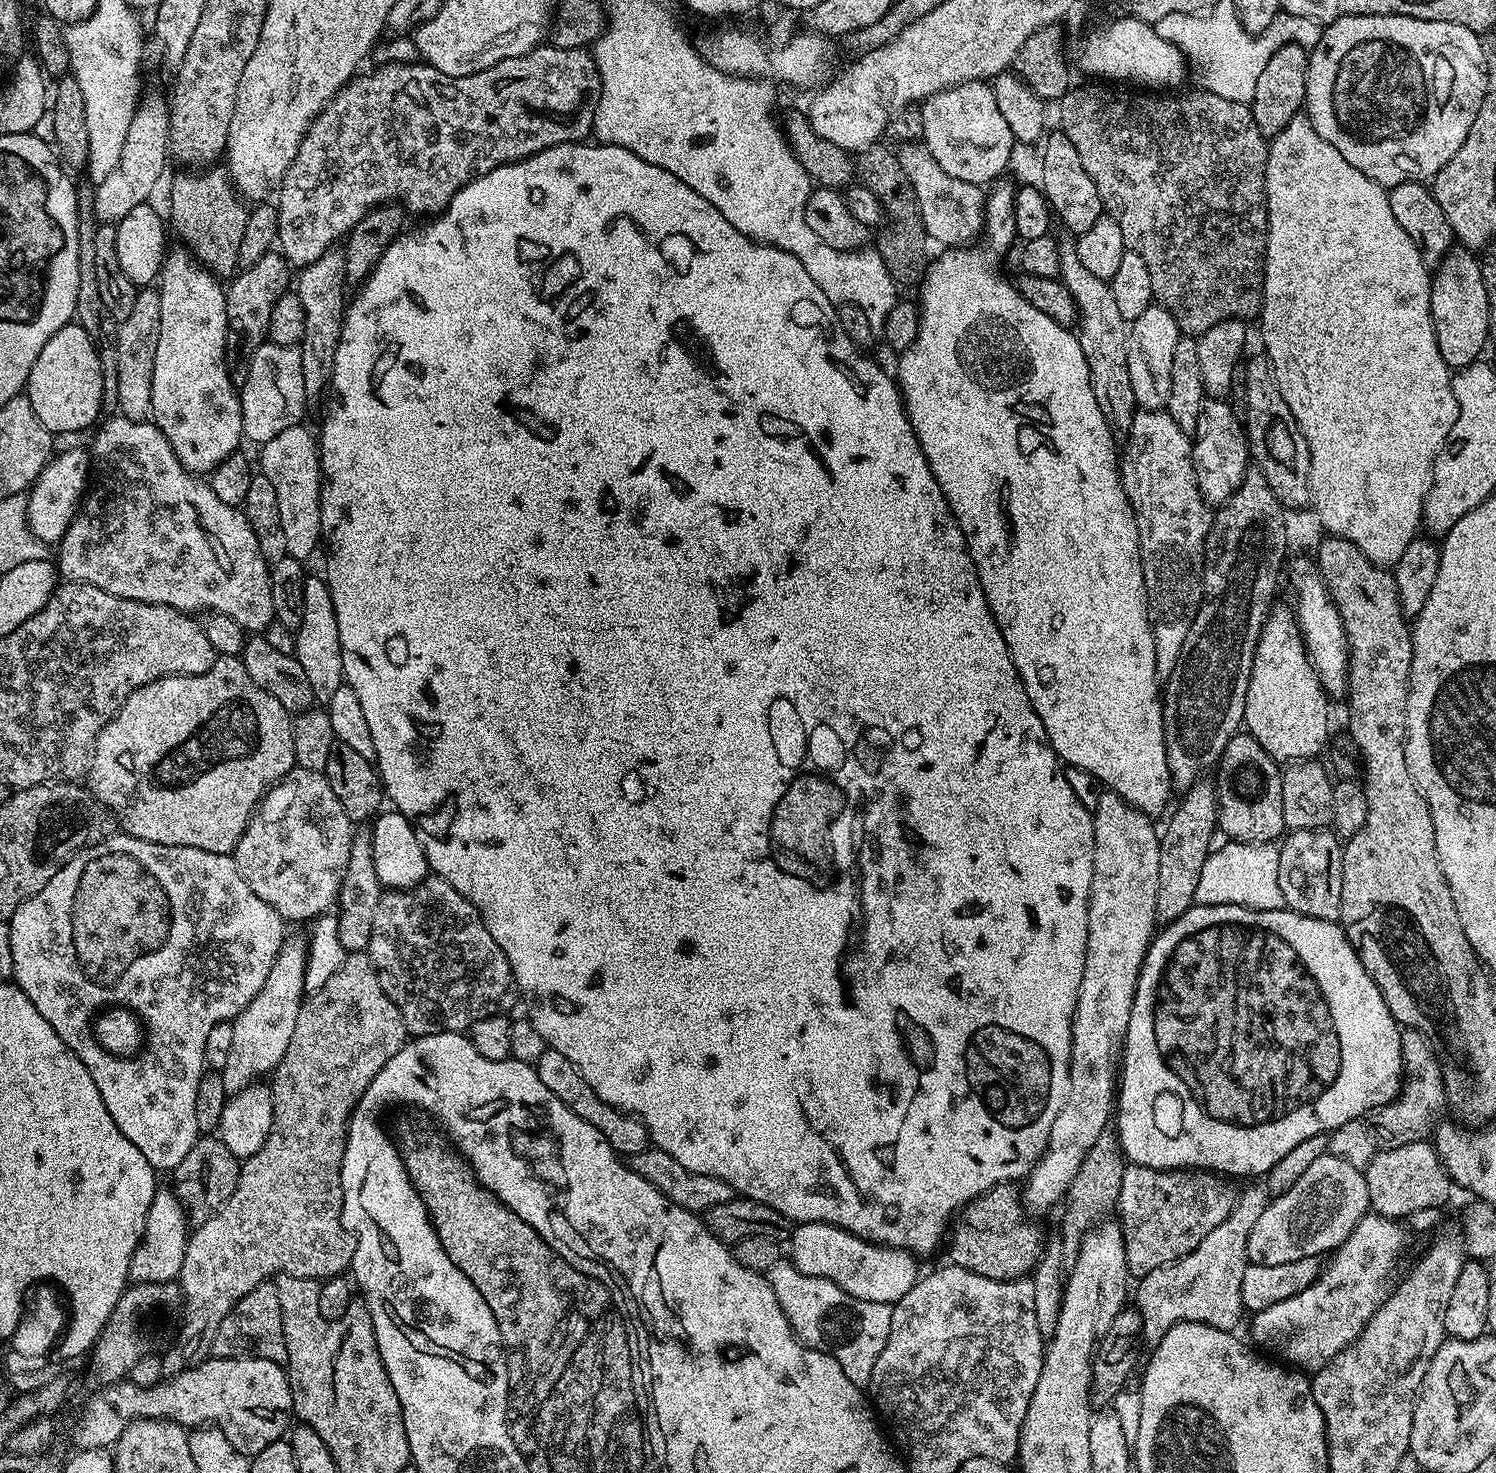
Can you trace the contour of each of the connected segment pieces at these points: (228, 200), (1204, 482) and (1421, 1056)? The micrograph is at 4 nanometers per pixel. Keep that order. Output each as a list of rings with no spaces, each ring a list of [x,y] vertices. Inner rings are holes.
[[[208,166],[203,170],[180,171],[184,172],[173,178],[172,193],[168,196],[168,204],[172,207],[171,231],[180,235],[179,243],[213,276],[231,277],[238,268],[238,246],[242,246],[249,205],[228,179],[223,167]]]
[[[1205,399],[1192,446],[1198,490],[1210,506],[1224,504],[1242,486],[1250,467],[1248,437],[1241,417],[1223,400]]]
[[[1404,1028],[1400,1033],[1400,1045],[1404,1055],[1404,1078],[1401,1090],[1395,1100],[1383,1104],[1370,1116],[1372,1135],[1381,1145],[1397,1148],[1406,1146],[1410,1142],[1428,1140],[1433,1135],[1434,1125],[1437,1123],[1436,1111],[1442,1106],[1445,1107],[1446,1097],[1442,1060],[1437,1049],[1436,1052],[1432,1049],[1431,1043],[1433,1044],[1433,1041],[1417,1028]]]

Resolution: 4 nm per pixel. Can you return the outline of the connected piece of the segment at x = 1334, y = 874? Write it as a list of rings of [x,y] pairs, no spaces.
[[[1297,828],[1283,837],[1279,851],[1285,905],[1291,911],[1315,920],[1335,921],[1340,914],[1342,898],[1342,844],[1335,831]]]

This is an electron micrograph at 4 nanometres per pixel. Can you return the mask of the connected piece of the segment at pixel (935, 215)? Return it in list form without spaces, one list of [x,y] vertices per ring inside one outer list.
[[[905,143],[899,149],[898,157],[902,170],[906,172],[907,178],[913,186],[914,197],[917,199],[917,208],[921,214],[921,222],[927,232],[929,241],[944,244],[948,248],[959,248],[968,246],[973,243],[972,240],[978,237],[984,230],[984,205],[986,203],[986,192],[979,184],[971,184],[970,182],[962,182],[962,178],[953,178],[952,175],[946,174],[946,170],[942,170],[942,166],[938,166],[938,162],[934,162],[934,154],[930,154],[930,150],[924,147],[923,143]]]

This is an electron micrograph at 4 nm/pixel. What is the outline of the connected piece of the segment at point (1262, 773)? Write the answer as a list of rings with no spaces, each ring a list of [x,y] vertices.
[[[1247,734],[1232,736],[1214,772],[1220,801],[1219,831],[1223,835],[1225,832],[1229,841],[1242,844],[1279,841],[1286,828],[1282,814],[1283,781],[1281,765],[1266,755],[1254,737]]]

